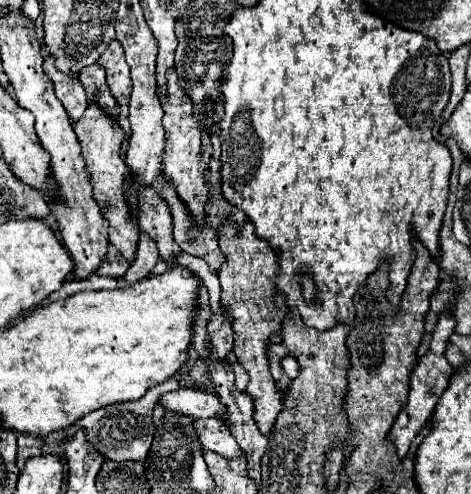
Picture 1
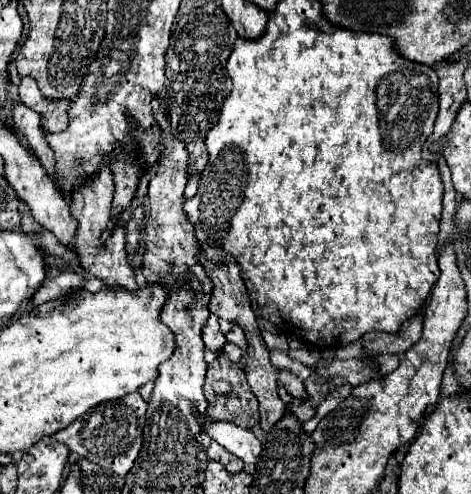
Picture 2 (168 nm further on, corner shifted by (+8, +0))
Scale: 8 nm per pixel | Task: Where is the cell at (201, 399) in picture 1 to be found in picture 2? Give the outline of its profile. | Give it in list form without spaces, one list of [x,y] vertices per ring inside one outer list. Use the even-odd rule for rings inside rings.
[[[196,414],[196,418],[202,424],[202,430],[208,432],[208,436],[216,440],[220,446],[224,446],[228,452],[232,452],[246,464],[254,464],[258,460],[262,444],[250,430],[236,426],[234,422],[208,422],[206,414],[204,416]]]

